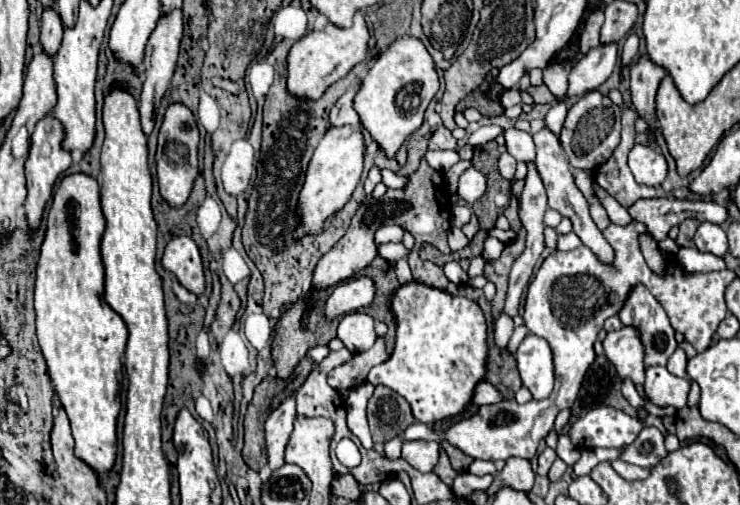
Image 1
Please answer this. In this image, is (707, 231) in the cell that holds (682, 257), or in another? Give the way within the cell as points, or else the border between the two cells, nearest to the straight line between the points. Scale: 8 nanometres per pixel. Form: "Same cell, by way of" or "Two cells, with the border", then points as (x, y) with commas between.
Two cells, with the border (694, 247), (697, 247), (701, 252), (710, 252), (711, 254), (716, 254), (717, 256), (723, 257)

